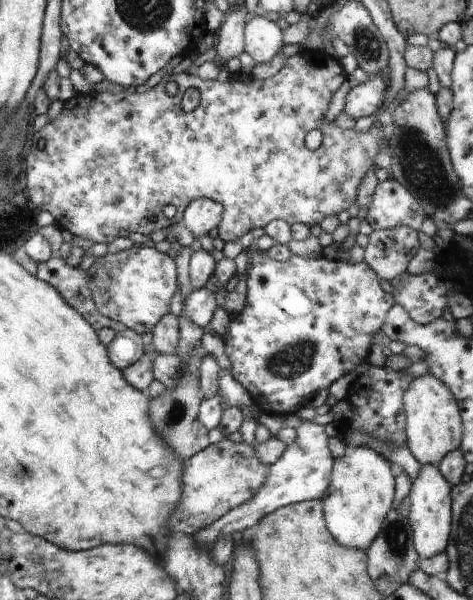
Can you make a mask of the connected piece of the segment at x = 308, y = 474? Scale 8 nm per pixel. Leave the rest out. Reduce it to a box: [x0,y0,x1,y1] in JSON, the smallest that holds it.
[194,421,335,553]

